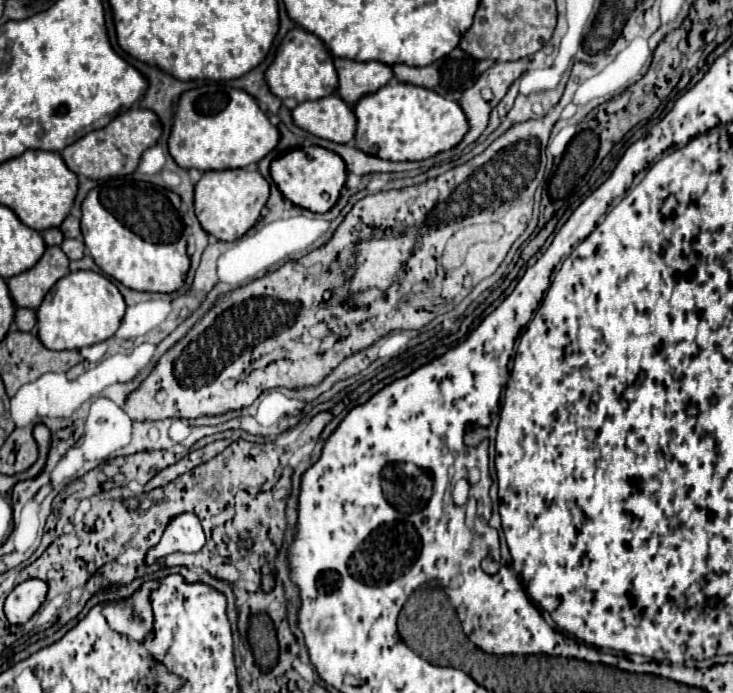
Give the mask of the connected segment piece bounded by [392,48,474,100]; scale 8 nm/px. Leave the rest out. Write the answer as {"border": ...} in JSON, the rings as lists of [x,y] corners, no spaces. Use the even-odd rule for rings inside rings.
{"border":[[[456,48],[448,56],[428,66],[418,68],[418,66],[394,64],[392,72],[394,72],[394,78],[400,82],[428,88],[448,100],[458,100],[462,94],[462,88],[474,82],[472,66],[474,66],[474,60],[470,60],[466,52]]]}

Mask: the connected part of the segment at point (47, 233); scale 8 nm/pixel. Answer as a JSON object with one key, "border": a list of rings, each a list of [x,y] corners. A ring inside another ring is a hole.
{"border":[[[50,228],[50,230],[44,230],[42,232],[42,238],[44,238],[44,244],[46,246],[60,246],[62,244],[62,232],[58,228]]]}

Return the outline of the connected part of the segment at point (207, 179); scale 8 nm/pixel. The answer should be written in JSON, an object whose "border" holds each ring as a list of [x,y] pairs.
{"border":[[[222,170],[222,172],[204,172],[194,186],[194,210],[204,232],[216,240],[236,240],[244,236],[260,218],[260,212],[268,200],[270,184],[262,178],[258,170]]]}

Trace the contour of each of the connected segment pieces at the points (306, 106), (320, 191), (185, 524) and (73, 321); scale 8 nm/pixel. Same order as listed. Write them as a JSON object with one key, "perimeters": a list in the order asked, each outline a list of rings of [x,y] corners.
{"perimeters":[[[[326,96],[314,102],[302,102],[292,110],[298,128],[318,138],[346,144],[354,138],[354,112],[338,96]]],[[[300,146],[286,152],[280,158],[274,158],[270,164],[270,176],[284,198],[292,204],[312,210],[312,212],[328,212],[344,188],[346,182],[346,166],[342,166],[342,158],[338,154],[320,148],[320,146]]],[[[184,512],[168,522],[162,540],[147,552],[144,562],[151,565],[152,562],[156,562],[156,558],[174,552],[196,553],[205,543],[206,537],[200,518],[194,513]]],[[[78,270],[60,278],[36,308],[38,338],[50,350],[80,350],[108,340],[118,330],[126,304],[120,290],[98,272]]]]}

